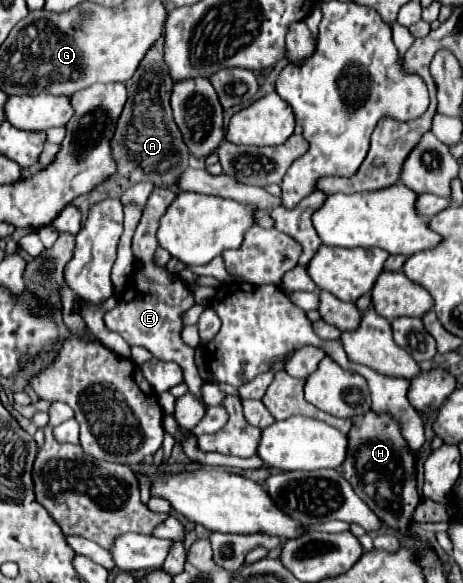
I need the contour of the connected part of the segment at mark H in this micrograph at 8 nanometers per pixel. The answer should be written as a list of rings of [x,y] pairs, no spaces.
[[[360,414],[352,418],[352,430],[348,432],[346,460],[338,472],[352,484],[354,492],[374,510],[374,514],[390,528],[406,532],[412,520],[412,512],[420,502],[416,490],[416,456],[400,434],[400,422],[390,414]]]

